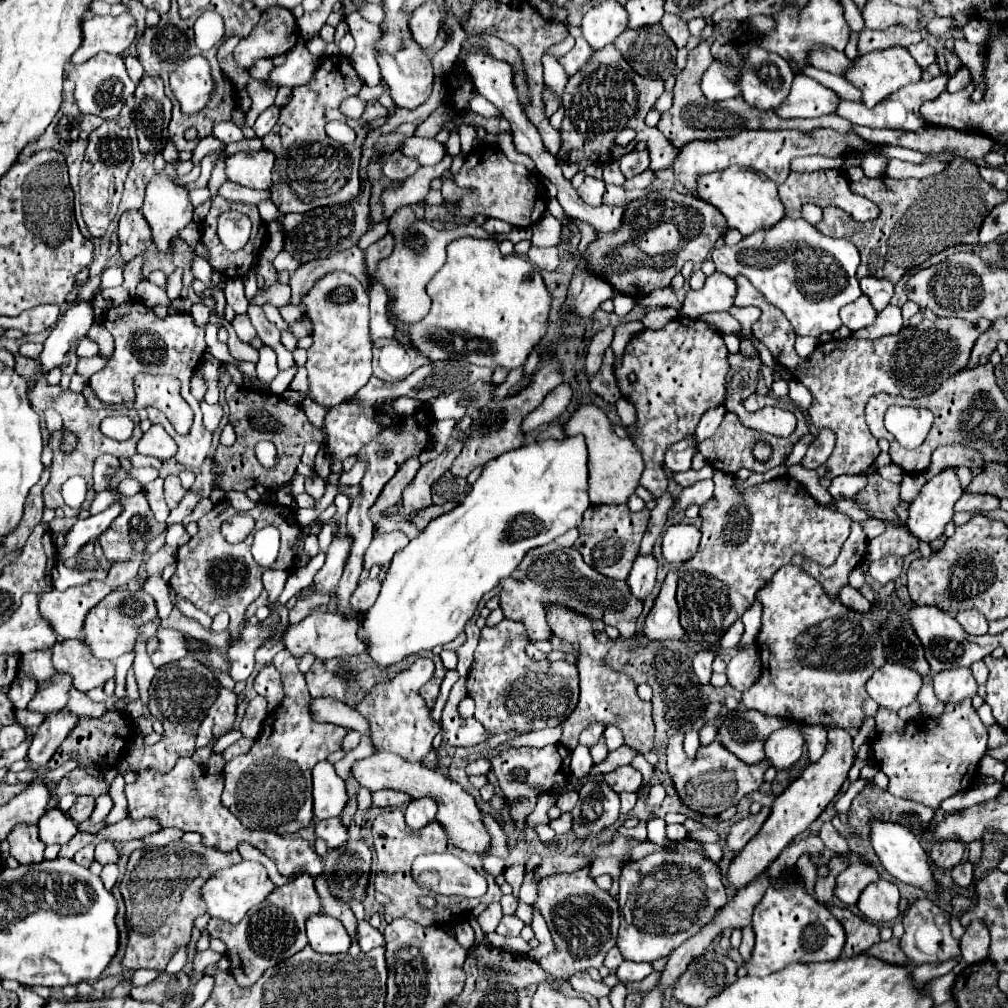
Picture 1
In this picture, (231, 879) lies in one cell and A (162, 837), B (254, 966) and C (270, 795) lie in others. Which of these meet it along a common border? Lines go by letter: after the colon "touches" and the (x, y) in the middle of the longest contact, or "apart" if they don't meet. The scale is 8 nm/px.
A: apart
B: touches (246, 913)
C: apart

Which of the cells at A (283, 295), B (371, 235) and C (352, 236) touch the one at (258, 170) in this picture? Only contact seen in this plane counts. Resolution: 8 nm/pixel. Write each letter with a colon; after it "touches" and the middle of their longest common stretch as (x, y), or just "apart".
A: apart
B: apart
C: apart

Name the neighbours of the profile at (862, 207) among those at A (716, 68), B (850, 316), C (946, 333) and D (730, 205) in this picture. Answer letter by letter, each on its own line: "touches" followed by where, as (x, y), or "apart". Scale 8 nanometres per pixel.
A: apart
B: apart
C: apart
D: touches (780, 200)

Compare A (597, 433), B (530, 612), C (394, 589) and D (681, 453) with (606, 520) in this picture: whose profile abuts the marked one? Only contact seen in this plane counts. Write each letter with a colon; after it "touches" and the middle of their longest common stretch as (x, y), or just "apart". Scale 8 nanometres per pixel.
A: touches (608, 504)
B: touches (594, 568)
C: touches (582, 516)
D: apart

